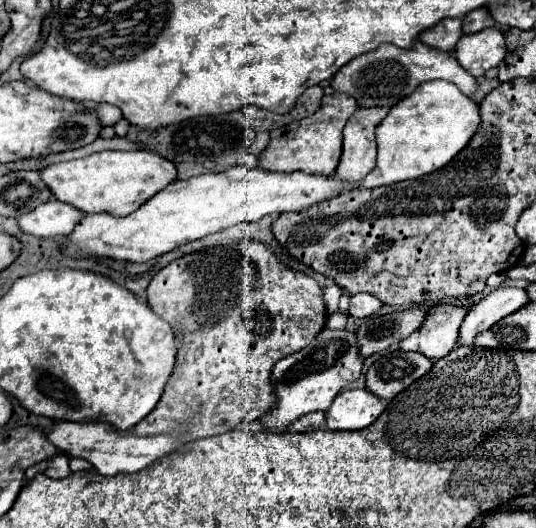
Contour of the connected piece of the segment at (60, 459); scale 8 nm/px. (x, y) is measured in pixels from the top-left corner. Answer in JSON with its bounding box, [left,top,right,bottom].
[25,454,71,482]

